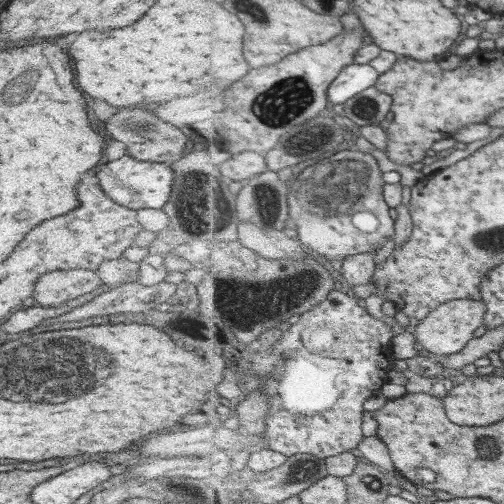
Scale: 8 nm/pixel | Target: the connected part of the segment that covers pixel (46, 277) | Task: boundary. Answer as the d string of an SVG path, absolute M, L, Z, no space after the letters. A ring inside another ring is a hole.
M71 269L46 272L33 285L32 298L36 306L55 306L59 302L73 300L77 296L89 294L101 286L96 271Z

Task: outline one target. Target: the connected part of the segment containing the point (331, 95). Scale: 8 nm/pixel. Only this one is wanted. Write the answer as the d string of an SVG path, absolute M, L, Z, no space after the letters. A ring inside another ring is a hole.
M371 64L346 66L328 88L328 99L333 104L345 104L357 94L375 86L380 72Z

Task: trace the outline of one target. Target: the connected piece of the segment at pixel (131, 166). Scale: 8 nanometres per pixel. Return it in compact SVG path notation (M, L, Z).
M129 155L120 156L117 160L101 163L95 170L99 178L101 191L115 204L129 210L159 210L167 203L174 189L171 189L173 173L168 163L143 162Z

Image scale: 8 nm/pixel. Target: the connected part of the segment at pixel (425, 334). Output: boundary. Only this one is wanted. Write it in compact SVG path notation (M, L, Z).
M458 299L457 301L447 301L431 314L419 322L415 322L413 330L418 342L424 350L434 354L434 356L449 356L462 353L467 344L474 338L475 330L486 324L487 305L483 301L471 299Z

